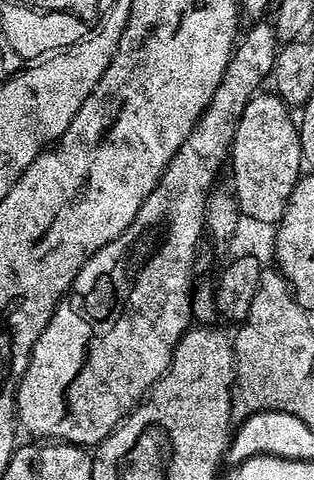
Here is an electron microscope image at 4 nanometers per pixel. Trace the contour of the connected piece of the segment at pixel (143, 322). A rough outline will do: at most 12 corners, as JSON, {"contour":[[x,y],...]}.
{"contour":[[273,22],[35,341],[18,421],[103,443],[192,326],[206,203]]}

